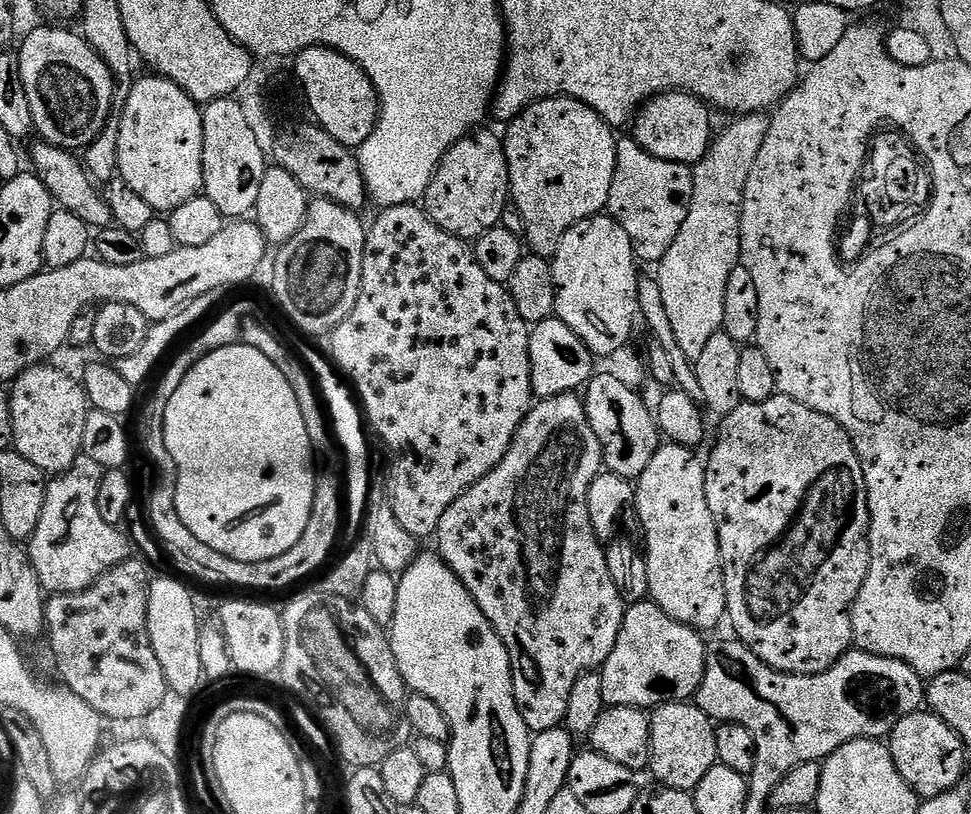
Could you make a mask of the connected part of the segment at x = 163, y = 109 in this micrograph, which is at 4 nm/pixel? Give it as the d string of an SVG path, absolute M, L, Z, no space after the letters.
M148 74L145 80L137 79L119 113L118 176L139 194L157 213L173 212L182 202L201 195L204 187L204 113L201 105L188 97L174 82L163 76Z

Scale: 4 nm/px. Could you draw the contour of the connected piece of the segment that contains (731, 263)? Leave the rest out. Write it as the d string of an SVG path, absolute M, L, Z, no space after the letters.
M751 112L745 116L736 116L733 124L728 124L724 129L715 133L712 141L712 147L692 168L693 174L693 198L690 202L689 213L686 215L685 222L678 232L677 238L671 243L669 250L658 263L658 279L660 289L662 290L662 303L666 305L666 314L670 317L670 326L674 330L674 335L678 341L678 347L686 354L686 358L690 358L695 362L698 354L702 354L702 350L710 342L710 338L714 338L714 334L718 334L724 327L724 311L726 310L726 282L730 282L730 274L740 264L740 208L744 205L744 191L746 190L746 182L750 182L750 170L754 166L754 158L758 158L758 153L762 150L762 142L766 142L766 134L770 134L771 115L768 112Z

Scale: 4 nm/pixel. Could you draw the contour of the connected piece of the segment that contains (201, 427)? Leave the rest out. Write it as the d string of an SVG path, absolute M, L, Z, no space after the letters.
M243 342L231 344L214 350L214 354L195 364L190 374L182 378L182 386L174 390L174 398L170 398L166 406L164 438L166 450L176 467L176 513L178 518L182 518L186 530L190 530L194 538L198 538L198 542L238 562L266 562L270 558L278 558L278 554L286 554L286 550L290 550L290 546L294 546L298 538L302 538L302 533L306 530L302 522L308 518L310 483L316 479L318 460L312 451L310 434L306 434L306 422L302 419L298 398L294 398L294 389L290 386L286 374L282 374L282 370L278 370L278 366L274 366L274 362L270 362L270 358L262 354L262 350L254 350L254 346Z

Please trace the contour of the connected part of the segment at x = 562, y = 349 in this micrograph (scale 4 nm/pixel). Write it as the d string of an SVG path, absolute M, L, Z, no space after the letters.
M549 318L531 325L528 341L530 342L530 378L532 394L536 398L561 396L567 392L583 389L594 375L592 363L594 357L590 349L558 318Z

